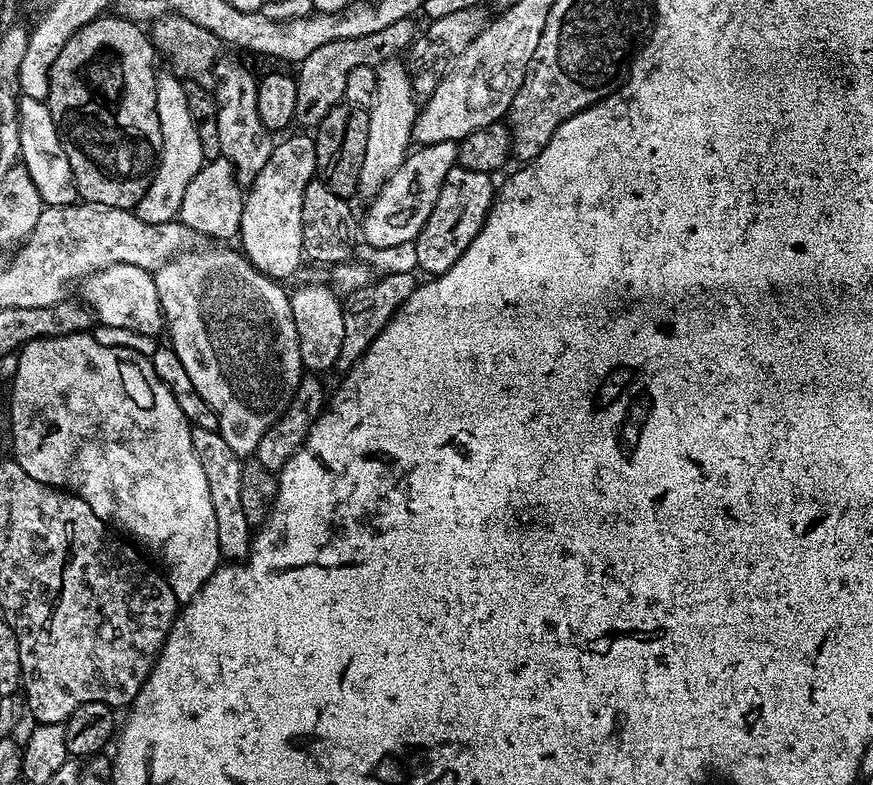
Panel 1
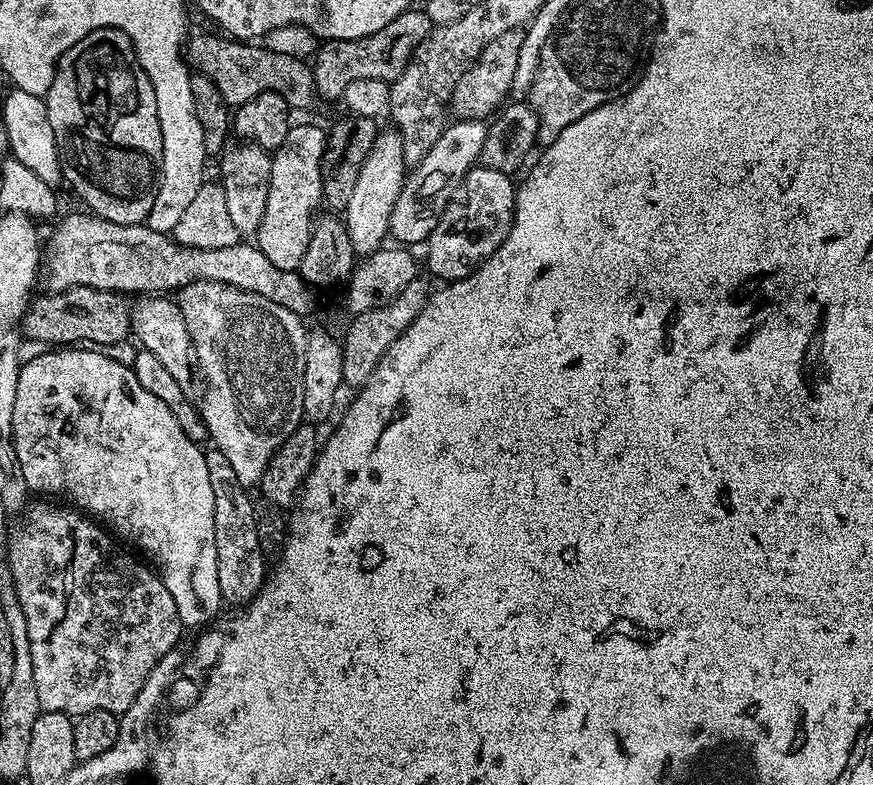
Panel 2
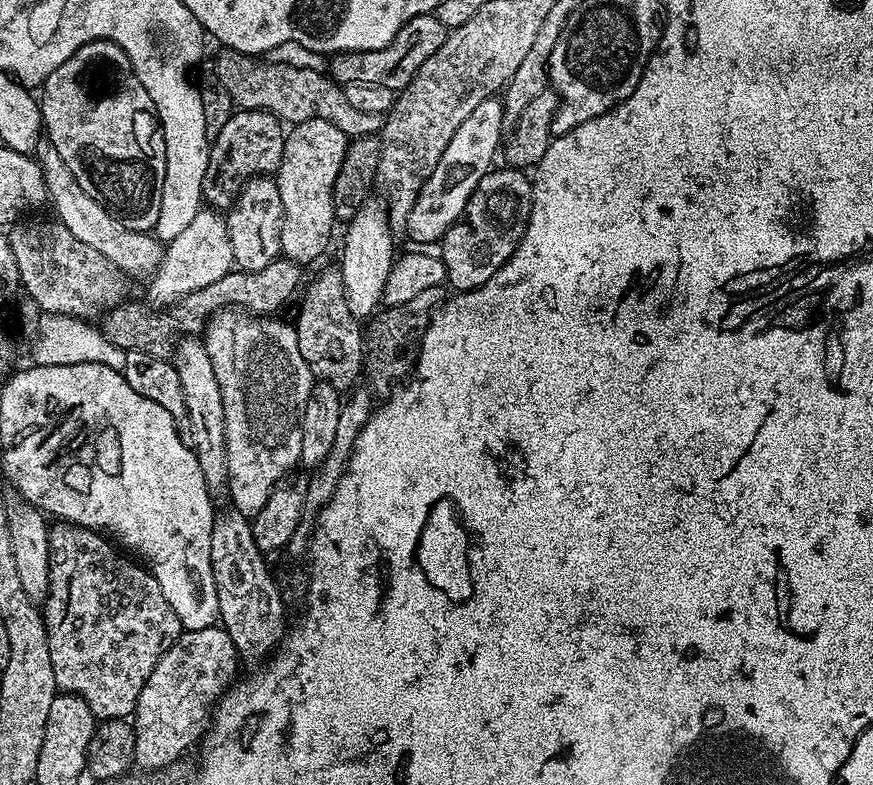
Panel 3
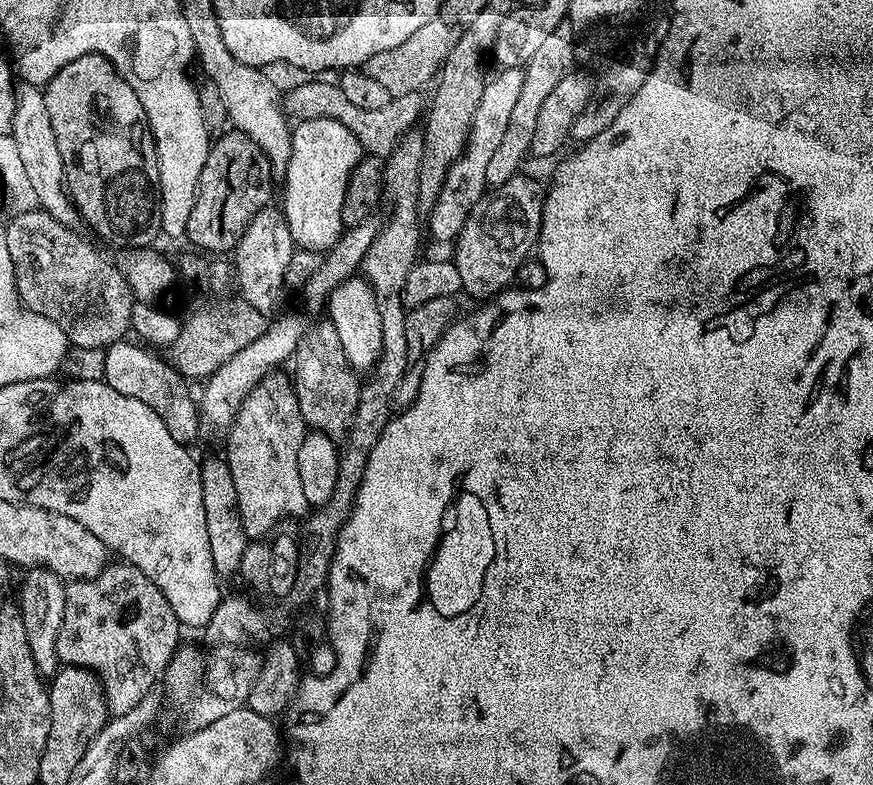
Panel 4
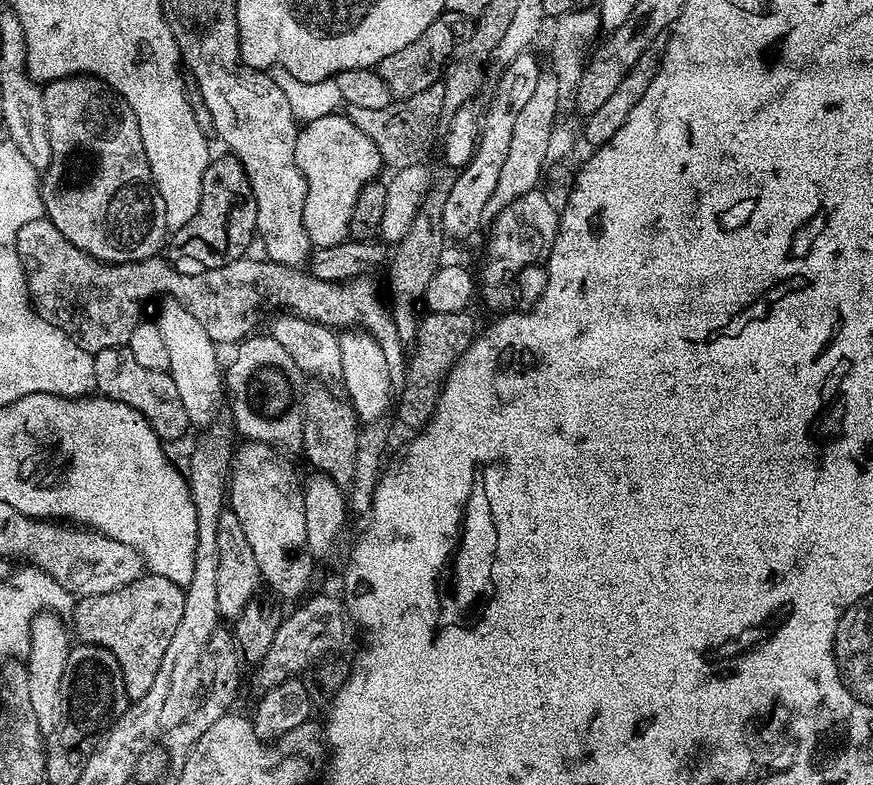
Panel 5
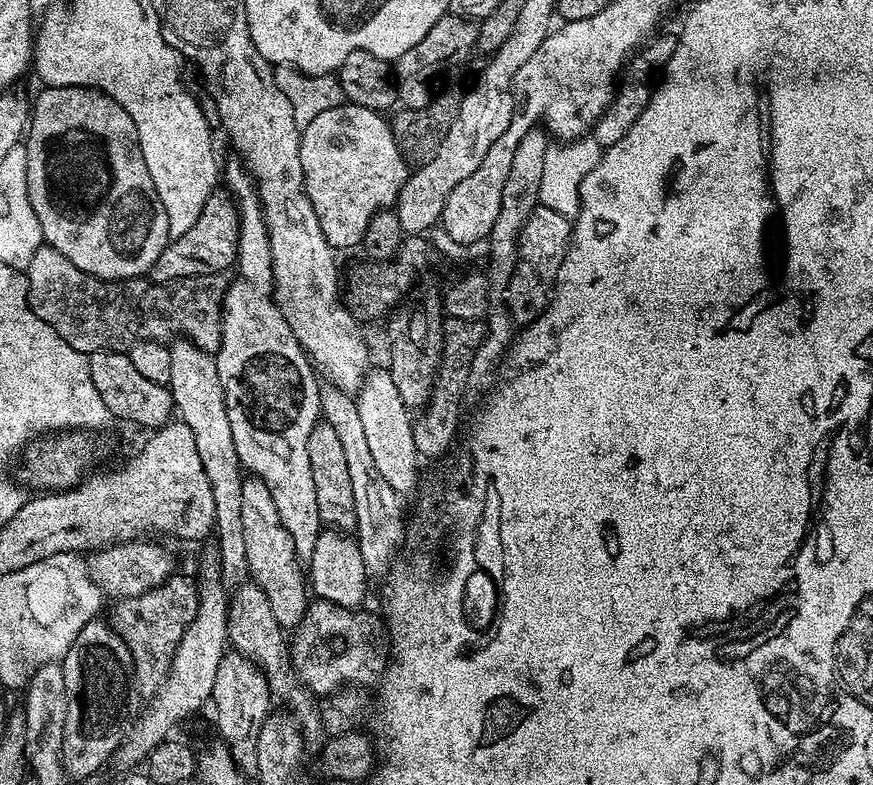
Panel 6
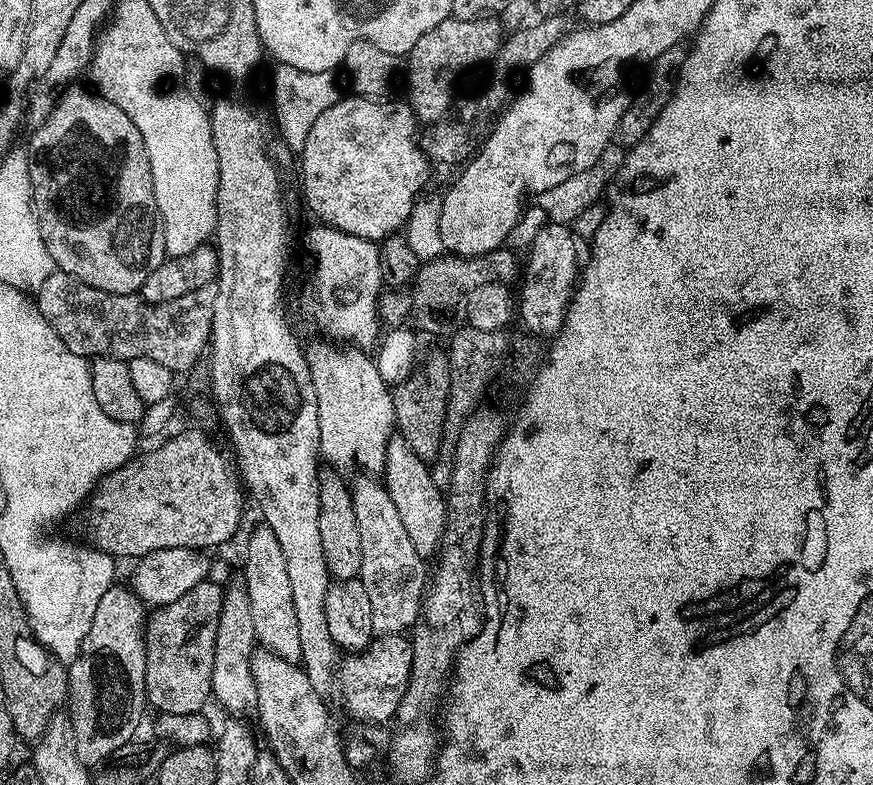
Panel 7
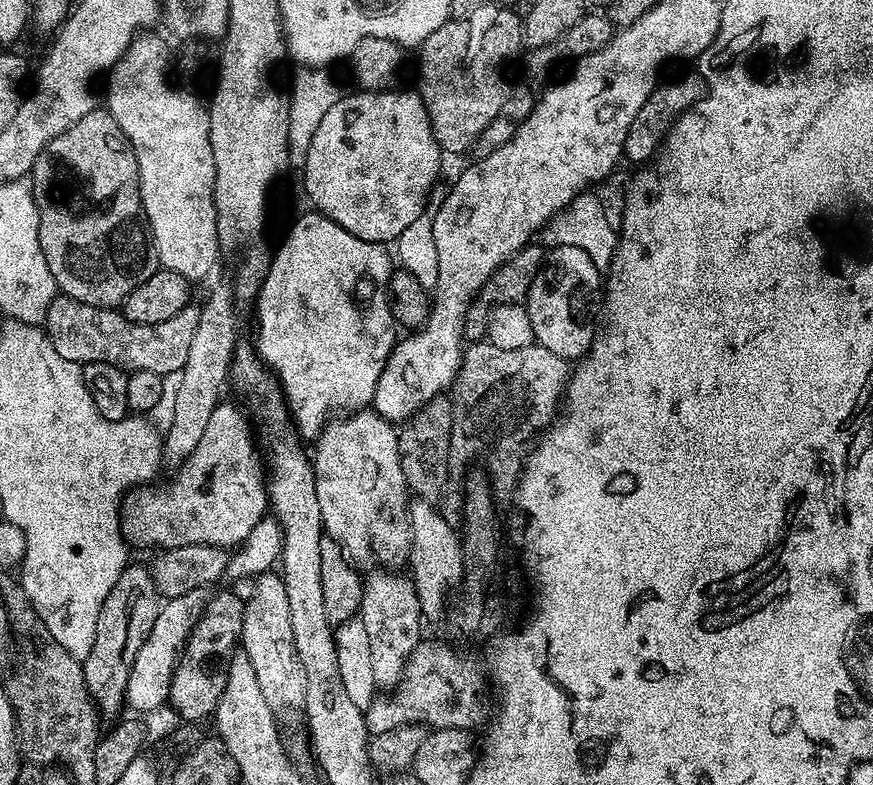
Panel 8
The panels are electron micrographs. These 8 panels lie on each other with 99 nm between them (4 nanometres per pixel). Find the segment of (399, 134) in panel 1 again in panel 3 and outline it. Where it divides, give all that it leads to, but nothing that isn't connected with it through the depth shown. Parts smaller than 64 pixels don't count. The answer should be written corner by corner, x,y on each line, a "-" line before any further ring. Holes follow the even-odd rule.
369,198
354,214
354,218
347,221
344,232
344,253
340,256
338,267
342,274
346,302
350,306
350,314
357,320
364,322
381,307
384,299
386,278
394,263
392,256
392,239
394,233
388,225
388,210
379,199

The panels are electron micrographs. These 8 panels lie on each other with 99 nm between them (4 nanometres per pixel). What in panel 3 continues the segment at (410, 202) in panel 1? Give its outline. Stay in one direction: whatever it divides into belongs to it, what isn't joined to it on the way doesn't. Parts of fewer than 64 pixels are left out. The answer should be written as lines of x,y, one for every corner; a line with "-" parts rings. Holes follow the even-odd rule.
454,136
442,150
442,158
438,166
426,178
418,198
414,202
414,210
410,210
408,215
408,227
406,236
413,240
416,246
435,245
454,226
454,222
466,210
466,202
470,202
470,194
482,182
484,175
480,168
464,168
464,136
-
432,244
432,245
428,245

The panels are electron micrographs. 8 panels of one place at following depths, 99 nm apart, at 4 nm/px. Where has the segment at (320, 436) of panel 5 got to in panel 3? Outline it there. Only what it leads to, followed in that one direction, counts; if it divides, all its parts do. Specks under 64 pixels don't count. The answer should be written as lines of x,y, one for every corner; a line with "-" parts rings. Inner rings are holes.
339,267
326,269
306,288
307,284
303,289
304,297
303,292
299,297
300,313
294,319
298,350
302,350
302,358
317,381
332,384
337,390
345,390
362,376
362,367
366,362
366,336
361,321
350,314

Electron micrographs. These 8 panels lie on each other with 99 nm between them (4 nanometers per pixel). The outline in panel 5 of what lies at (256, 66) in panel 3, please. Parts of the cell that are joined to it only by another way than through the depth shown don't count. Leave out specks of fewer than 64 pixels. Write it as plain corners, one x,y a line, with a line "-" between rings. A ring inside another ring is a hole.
437,82
426,86
422,94
414,94
405,100
393,99
392,103
382,106
382,110
362,110
362,106
347,106
346,114
378,146
381,161
389,164
389,169
414,168
425,163
424,159
432,152
432,147
437,147
436,135
441,135
440,119
446,116
446,86

